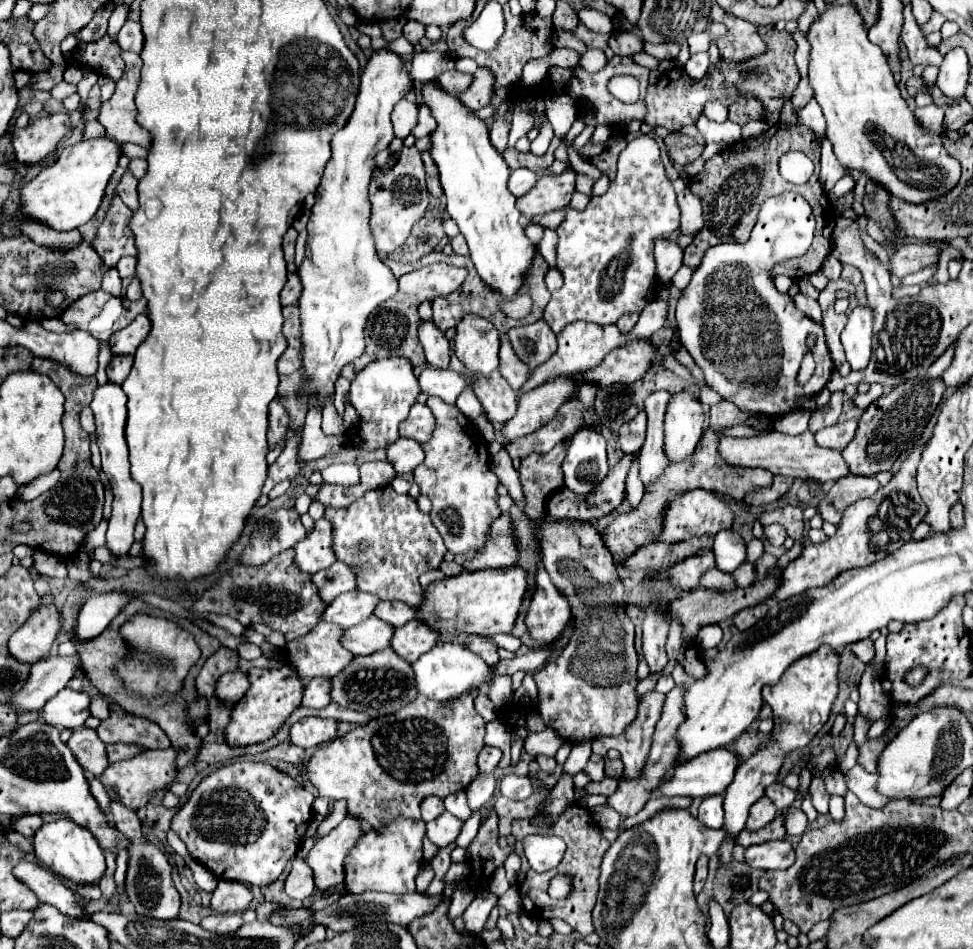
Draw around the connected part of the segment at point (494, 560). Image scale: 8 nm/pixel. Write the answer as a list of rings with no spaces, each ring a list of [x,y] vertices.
[[[502,513],[492,525],[484,549],[472,561],[466,563],[466,569],[468,571],[494,569],[514,565],[516,561],[518,561],[518,547],[516,541],[512,539],[512,521],[508,513]]]

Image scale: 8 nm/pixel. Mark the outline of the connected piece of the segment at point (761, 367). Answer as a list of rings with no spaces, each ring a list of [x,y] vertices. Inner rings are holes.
[[[784,191],[782,195],[766,199],[760,209],[760,215],[752,229],[750,239],[740,245],[720,243],[716,247],[710,247],[704,253],[702,263],[696,267],[690,285],[682,291],[678,299],[676,323],[680,329],[682,345],[694,357],[696,365],[704,371],[706,383],[716,393],[720,393],[726,401],[732,401],[746,413],[786,415],[794,411],[796,409],[794,401],[802,395],[810,397],[822,391],[834,369],[834,363],[826,349],[822,325],[814,323],[802,311],[798,311],[794,305],[794,299],[788,293],[780,293],[774,287],[774,277],[770,275],[774,265],[788,261],[788,259],[802,257],[810,249],[814,241],[814,229],[816,229],[816,221],[812,215],[812,207],[800,193]],[[796,235],[802,235],[802,243],[796,239]],[[810,335],[816,337],[814,347],[806,343]],[[808,353],[816,361],[816,371],[806,385],[798,385],[796,375],[798,375],[802,359]]]

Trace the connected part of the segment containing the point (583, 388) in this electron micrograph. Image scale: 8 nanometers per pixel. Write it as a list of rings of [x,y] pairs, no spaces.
[[[582,381],[582,385],[580,385],[580,391],[578,391],[578,395],[576,395],[576,399],[580,399],[580,403],[582,405],[586,405],[586,407],[592,407],[594,405],[594,399],[596,399],[596,393],[598,393],[598,383],[594,383],[594,381]]]

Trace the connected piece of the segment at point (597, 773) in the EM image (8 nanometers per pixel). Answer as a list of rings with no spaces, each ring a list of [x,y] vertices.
[[[602,759],[602,761],[598,761],[598,763],[592,763],[592,761],[588,761],[588,765],[582,769],[592,781],[602,781],[604,777],[606,777],[606,773],[604,773],[604,765],[606,765],[606,761]]]

